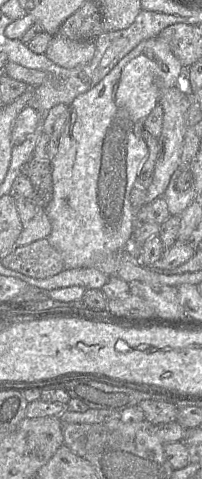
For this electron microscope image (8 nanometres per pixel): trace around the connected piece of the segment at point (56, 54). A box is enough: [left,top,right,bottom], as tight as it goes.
[45,34,94,68]

